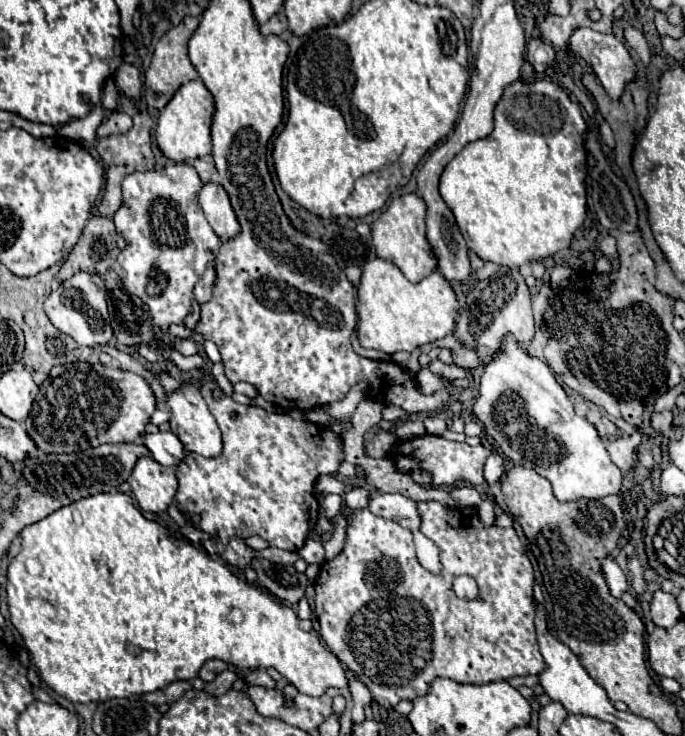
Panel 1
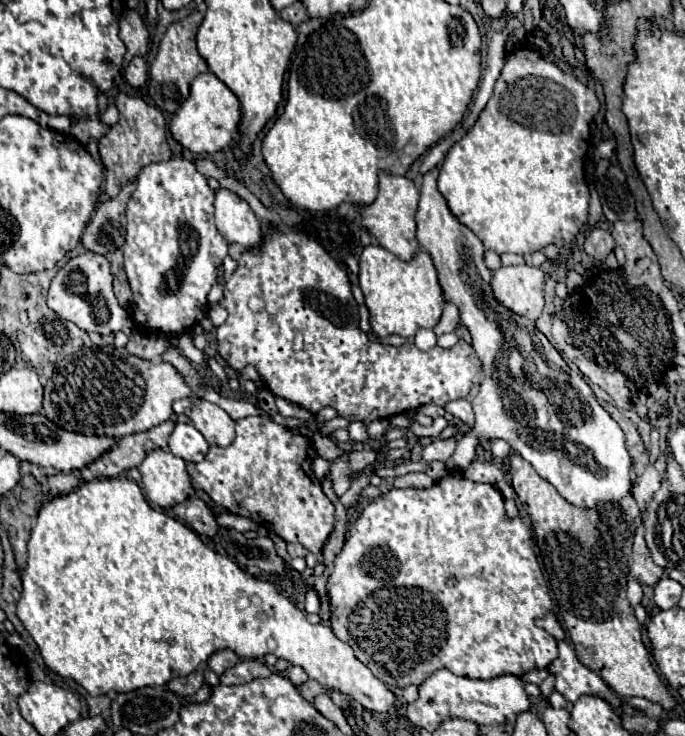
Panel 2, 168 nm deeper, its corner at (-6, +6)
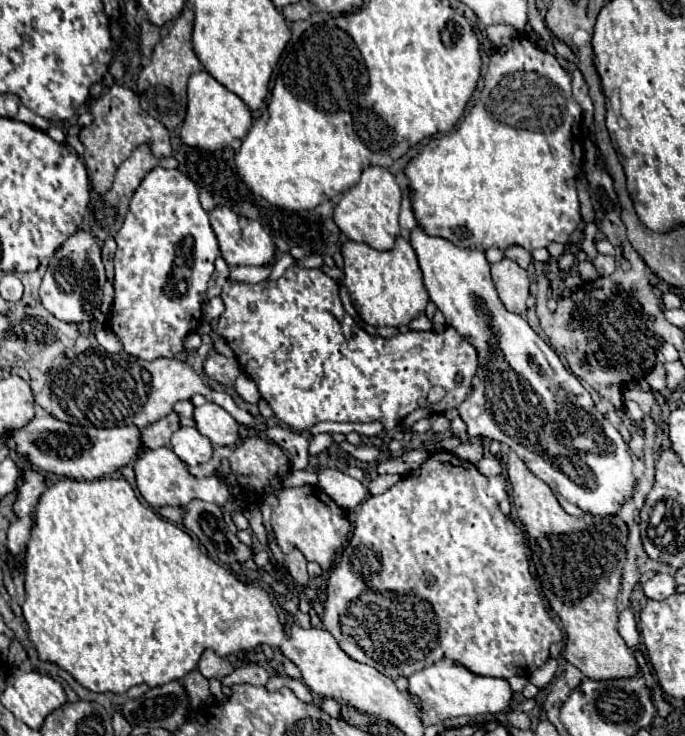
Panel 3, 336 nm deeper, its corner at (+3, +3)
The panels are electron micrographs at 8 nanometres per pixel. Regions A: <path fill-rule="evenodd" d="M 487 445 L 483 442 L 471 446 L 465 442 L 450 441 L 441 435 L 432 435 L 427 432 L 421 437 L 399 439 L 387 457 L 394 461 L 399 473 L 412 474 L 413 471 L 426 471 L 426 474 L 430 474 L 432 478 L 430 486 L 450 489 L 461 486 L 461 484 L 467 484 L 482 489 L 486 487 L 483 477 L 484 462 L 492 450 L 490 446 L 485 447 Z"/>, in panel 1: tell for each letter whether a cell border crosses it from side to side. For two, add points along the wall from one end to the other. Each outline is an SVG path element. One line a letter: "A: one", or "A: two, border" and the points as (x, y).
A: one

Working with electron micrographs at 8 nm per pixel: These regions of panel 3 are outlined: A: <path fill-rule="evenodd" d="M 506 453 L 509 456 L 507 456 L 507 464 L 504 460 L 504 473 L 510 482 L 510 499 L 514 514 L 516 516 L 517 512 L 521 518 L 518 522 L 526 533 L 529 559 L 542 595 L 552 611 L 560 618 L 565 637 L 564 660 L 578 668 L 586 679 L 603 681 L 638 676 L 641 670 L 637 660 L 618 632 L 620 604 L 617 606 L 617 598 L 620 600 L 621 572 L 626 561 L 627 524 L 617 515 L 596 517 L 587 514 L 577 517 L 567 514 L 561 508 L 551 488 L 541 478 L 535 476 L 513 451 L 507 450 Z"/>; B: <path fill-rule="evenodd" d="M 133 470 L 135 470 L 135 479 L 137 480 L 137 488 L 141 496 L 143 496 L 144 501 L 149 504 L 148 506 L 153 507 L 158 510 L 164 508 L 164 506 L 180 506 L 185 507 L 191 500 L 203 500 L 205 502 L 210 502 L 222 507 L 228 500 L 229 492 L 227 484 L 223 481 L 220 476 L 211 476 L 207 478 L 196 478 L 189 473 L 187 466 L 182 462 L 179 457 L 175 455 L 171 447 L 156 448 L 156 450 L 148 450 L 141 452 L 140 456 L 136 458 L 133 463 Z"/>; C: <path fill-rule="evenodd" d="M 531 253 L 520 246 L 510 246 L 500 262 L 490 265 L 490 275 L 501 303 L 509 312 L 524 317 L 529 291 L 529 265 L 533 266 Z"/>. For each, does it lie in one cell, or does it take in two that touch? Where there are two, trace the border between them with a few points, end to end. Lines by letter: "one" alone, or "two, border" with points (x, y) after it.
A: one
B: one
C: two, border (504, 257), (506, 256), (514, 260), (528, 270)

